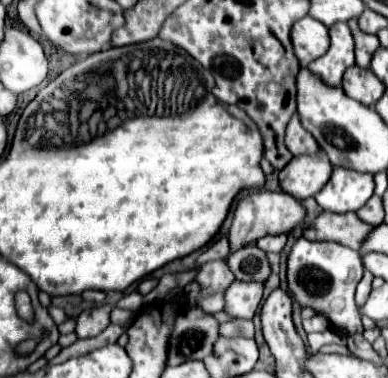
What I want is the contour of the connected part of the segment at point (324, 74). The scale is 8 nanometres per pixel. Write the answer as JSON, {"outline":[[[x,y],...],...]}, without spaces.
{"outline":[[[335,23],[329,27],[329,37],[331,37],[331,47],[325,55],[321,55],[319,59],[309,63],[309,69],[313,73],[317,73],[323,83],[327,85],[341,85],[343,73],[347,67],[351,67],[355,63],[355,55],[353,55],[353,35],[347,27],[347,23]]]}

